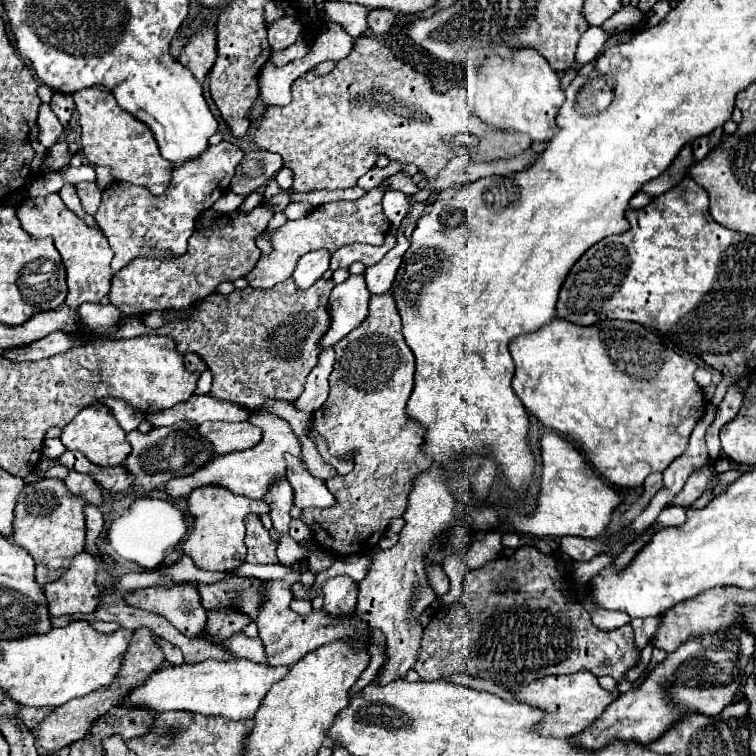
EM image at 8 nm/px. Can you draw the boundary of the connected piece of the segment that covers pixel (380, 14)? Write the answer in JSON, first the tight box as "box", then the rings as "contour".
{"box":[368,9,396,35],"contour":[[[374,9],[374,11],[368,13],[368,27],[370,27],[374,33],[382,35],[382,33],[386,33],[386,31],[392,27],[394,19],[396,19],[396,15],[394,15],[392,11]]]}

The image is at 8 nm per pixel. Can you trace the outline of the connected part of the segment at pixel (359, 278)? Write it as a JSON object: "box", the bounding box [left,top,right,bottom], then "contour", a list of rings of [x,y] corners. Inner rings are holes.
{"box":[318,275,370,347],"contour":[[[350,275],[344,283],[336,285],[328,299],[330,311],[330,329],[320,339],[318,347],[334,347],[344,335],[348,335],[354,327],[358,327],[368,315],[368,297],[370,291],[366,287],[364,275]]]}

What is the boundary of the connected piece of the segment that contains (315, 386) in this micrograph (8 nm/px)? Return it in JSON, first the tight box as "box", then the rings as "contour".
{"box":[296,349,334,413],"contour":[[[326,349],[320,353],[318,365],[310,371],[302,395],[296,399],[298,409],[306,413],[314,413],[322,407],[322,403],[328,397],[328,375],[334,367],[334,349]]]}

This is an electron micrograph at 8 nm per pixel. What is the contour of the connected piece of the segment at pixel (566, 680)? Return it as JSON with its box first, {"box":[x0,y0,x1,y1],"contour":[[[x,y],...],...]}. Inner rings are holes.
{"box":[514,671,618,737],"contour":[[[578,671],[574,675],[550,675],[532,681],[530,685],[516,687],[514,695],[538,709],[544,709],[548,715],[542,719],[542,725],[538,725],[538,731],[542,735],[552,735],[552,737],[572,737],[582,733],[586,727],[590,727],[602,713],[604,709],[618,699],[618,691],[610,693],[598,685],[596,675],[590,675],[590,671]]]}

